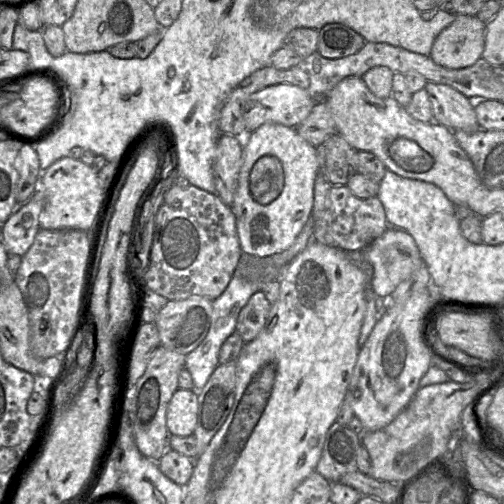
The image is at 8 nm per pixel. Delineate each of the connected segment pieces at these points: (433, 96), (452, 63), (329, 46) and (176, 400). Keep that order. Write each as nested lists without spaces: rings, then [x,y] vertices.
[[[427,81],[424,89],[431,103],[433,120],[451,130],[479,129],[474,101],[452,87]]]
[[[456,14],[455,19],[435,37],[429,57],[434,63],[449,69],[473,65],[484,50],[485,25],[476,15]]]
[[[329,23],[318,30],[317,51],[328,59],[356,53],[365,44],[363,37],[342,23]]]
[[[177,389],[166,413],[166,424],[170,435],[187,437],[194,435],[198,420],[198,392]]]

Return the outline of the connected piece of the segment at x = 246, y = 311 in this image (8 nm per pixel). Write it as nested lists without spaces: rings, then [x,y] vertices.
[[[261,290],[256,291],[239,313],[236,332],[244,343],[255,339],[266,325],[272,304]]]

